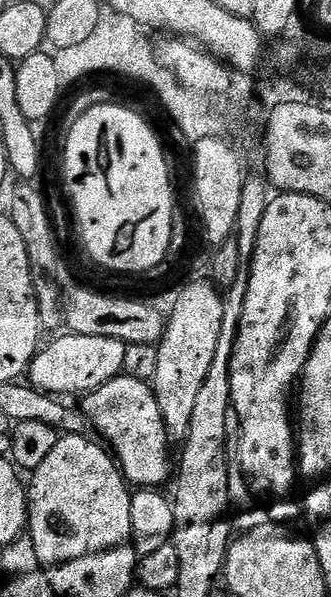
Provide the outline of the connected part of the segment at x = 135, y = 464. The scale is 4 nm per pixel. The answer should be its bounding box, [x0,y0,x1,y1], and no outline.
[81,375,172,489]

